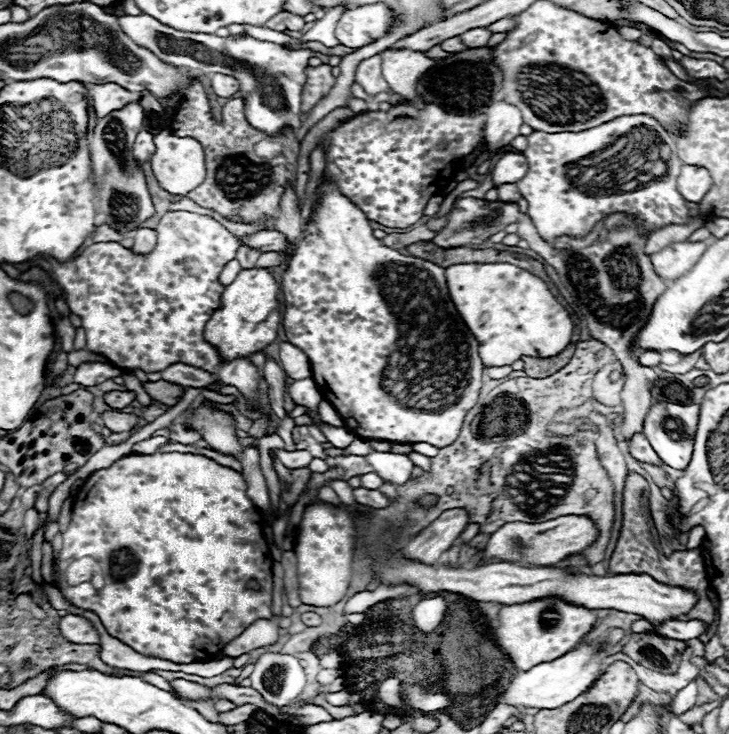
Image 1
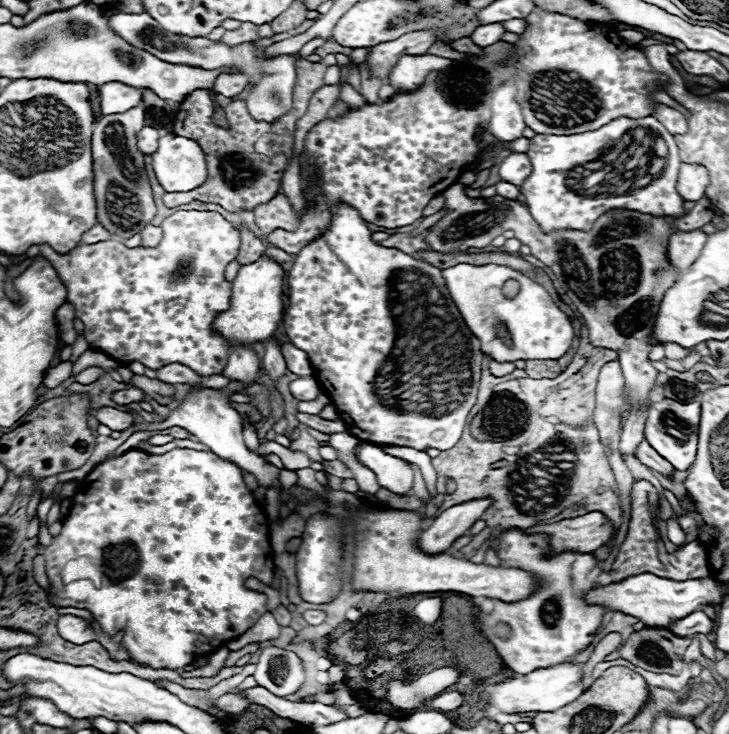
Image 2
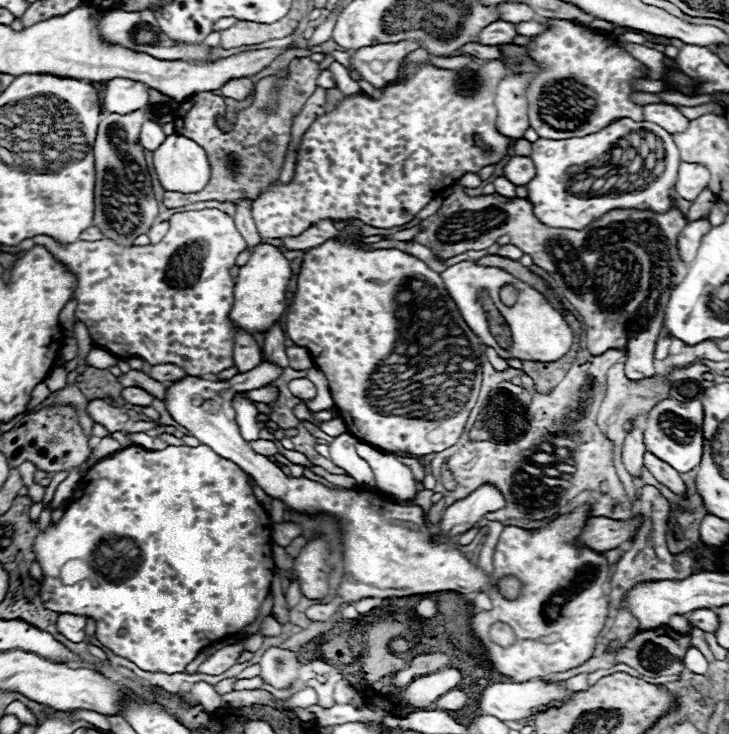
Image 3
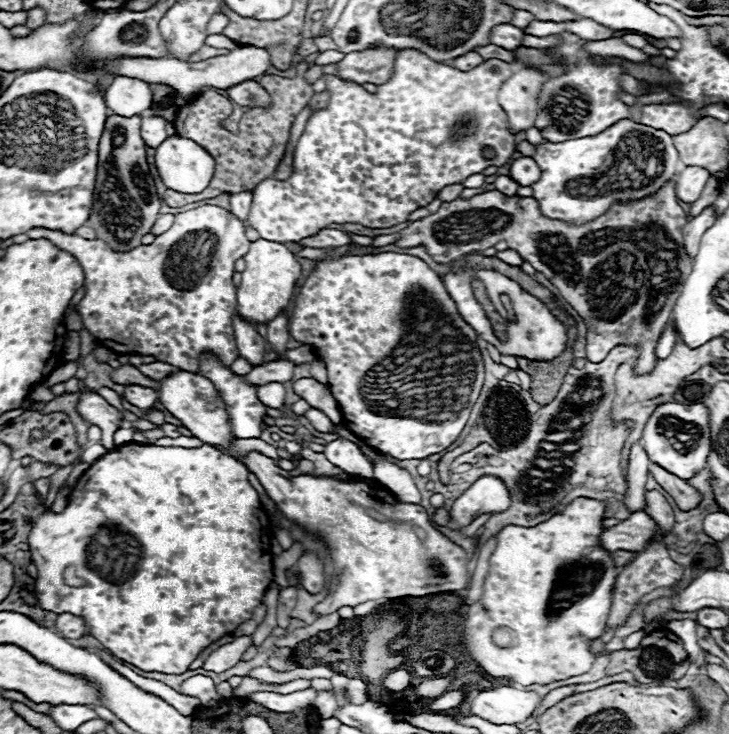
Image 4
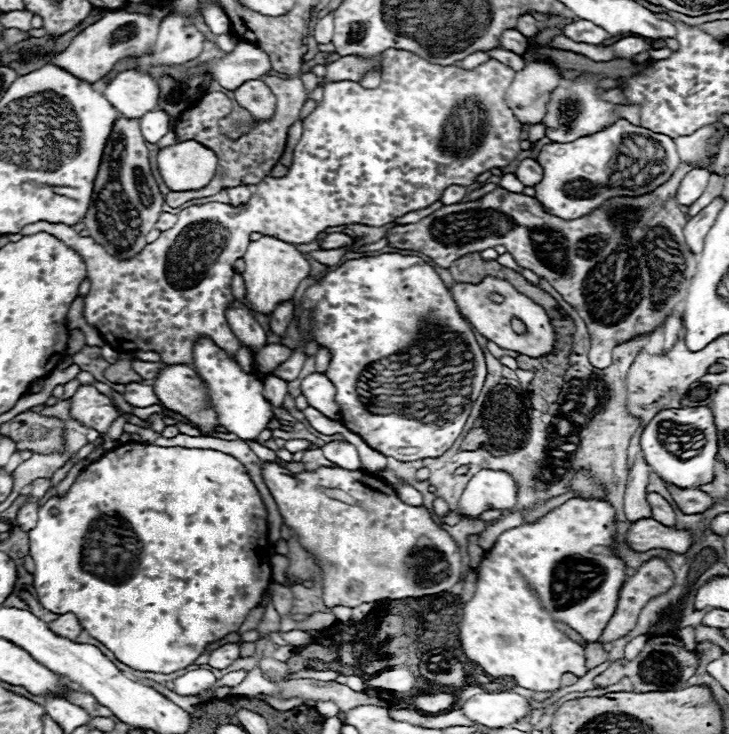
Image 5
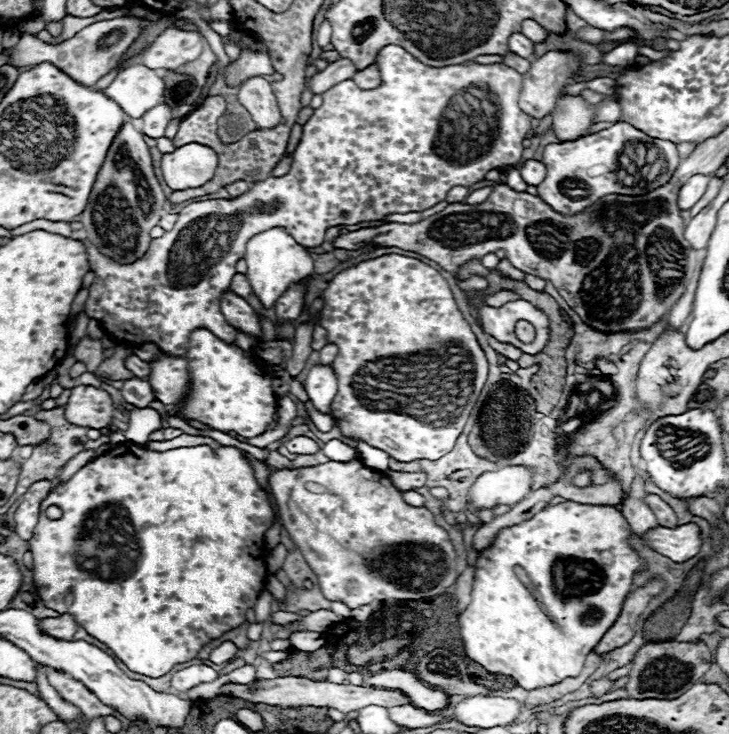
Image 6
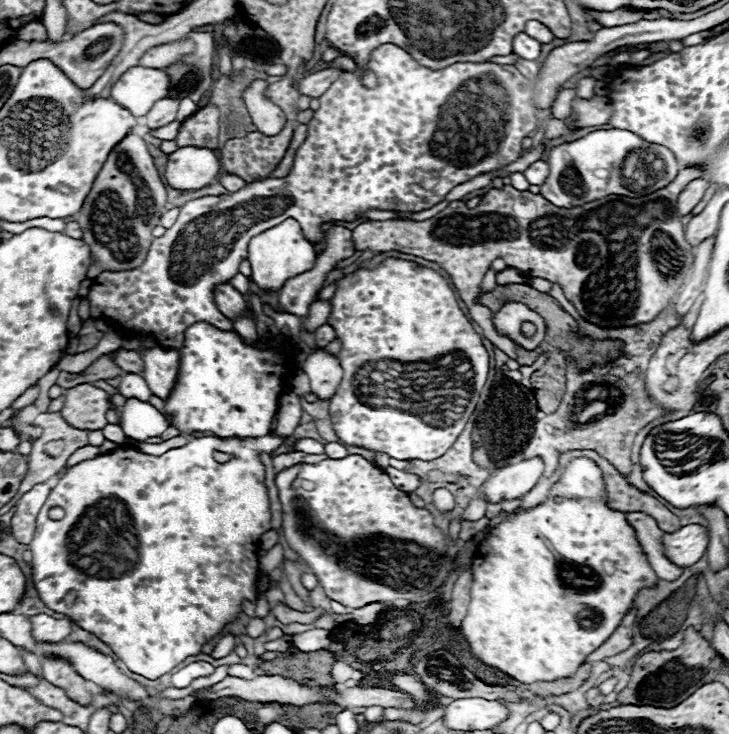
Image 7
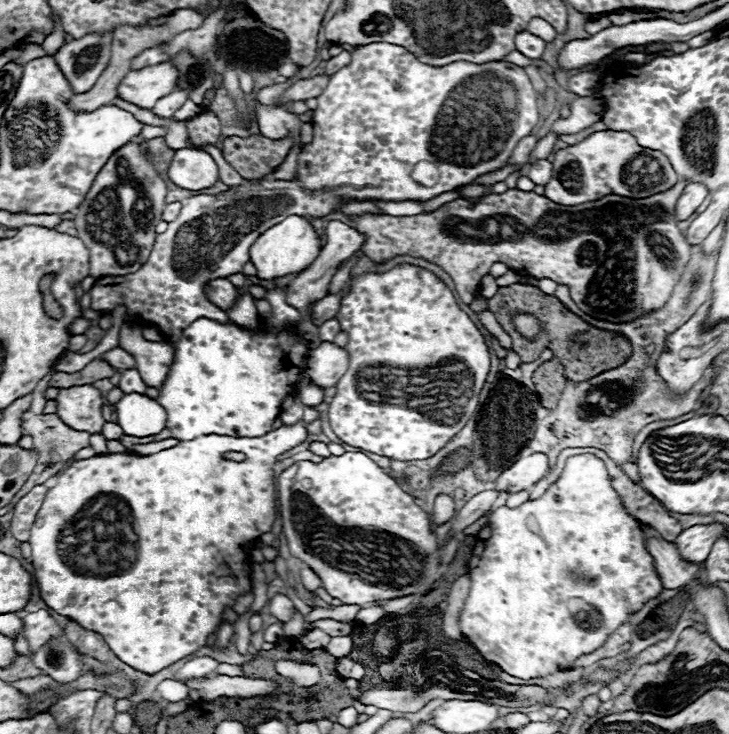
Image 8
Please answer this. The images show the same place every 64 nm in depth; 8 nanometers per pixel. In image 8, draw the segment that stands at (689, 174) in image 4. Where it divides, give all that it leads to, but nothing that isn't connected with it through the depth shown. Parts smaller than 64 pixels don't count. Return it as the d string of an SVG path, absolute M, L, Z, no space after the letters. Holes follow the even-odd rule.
M700 182L688 184L682 190L682 194L678 198L678 204L676 204L678 220L686 220L688 216L692 216L696 212L696 208L702 204L702 200L706 198L706 194L708 194L708 190L706 190L704 184L700 184Z

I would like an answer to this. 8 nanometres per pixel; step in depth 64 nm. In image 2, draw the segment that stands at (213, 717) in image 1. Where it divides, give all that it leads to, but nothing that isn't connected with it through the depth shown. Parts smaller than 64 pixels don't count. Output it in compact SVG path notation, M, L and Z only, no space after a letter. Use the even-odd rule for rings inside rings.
M246 664L246 666L242 668L240 674L236 674L234 678L222 680L220 684L212 686L208 692L202 692L202 690L188 690L188 688L182 688L180 684L168 682L168 680L158 680L156 686L160 686L160 688L172 692L174 696L178 696L178 698L180 698L184 704L188 704L188 706L194 706L194 708L200 708L200 710L204 710L204 712L210 712L210 708L216 704L216 700L218 700L222 694L226 694L226 692L238 688L238 684L240 684L246 676L252 676L254 670L256 670L254 664Z

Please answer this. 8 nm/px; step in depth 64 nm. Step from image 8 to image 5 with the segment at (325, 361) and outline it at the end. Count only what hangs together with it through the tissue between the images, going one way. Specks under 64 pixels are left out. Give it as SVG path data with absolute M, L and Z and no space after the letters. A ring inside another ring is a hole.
M310 374L302 380L300 392L306 396L310 406L338 406L334 402L336 388L326 378L326 374Z

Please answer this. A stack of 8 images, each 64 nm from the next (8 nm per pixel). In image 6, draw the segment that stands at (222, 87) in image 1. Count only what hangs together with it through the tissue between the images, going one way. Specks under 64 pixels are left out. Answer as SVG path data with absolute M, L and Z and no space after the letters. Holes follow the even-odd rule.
M262 76L246 80L238 90L238 100L260 128L274 128L280 122L276 96L272 94L270 82Z

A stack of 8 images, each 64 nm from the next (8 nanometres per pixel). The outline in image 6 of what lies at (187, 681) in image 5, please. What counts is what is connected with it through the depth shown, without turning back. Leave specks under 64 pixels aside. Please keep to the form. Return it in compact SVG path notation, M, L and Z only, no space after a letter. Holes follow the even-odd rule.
M198 664L198 666L190 666L190 668L184 668L180 672L176 672L172 676L172 690L174 692L188 692L190 688L202 684L202 682L212 682L216 680L216 672L206 666L206 664Z

